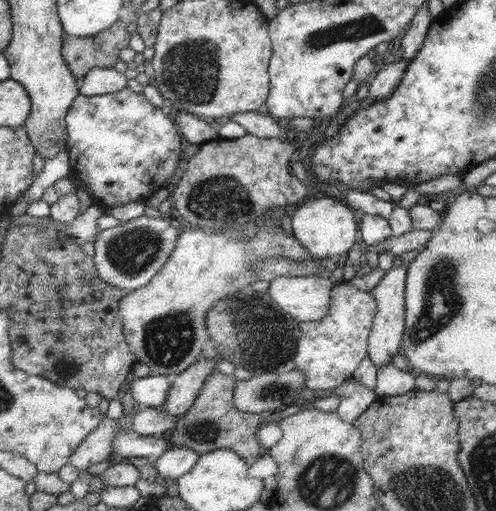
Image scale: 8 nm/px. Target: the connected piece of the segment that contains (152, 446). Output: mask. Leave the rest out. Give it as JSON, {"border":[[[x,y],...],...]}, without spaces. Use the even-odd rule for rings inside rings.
{"border":[[[118,431],[112,443],[112,453],[116,456],[130,456],[130,458],[149,458],[149,456],[161,457],[168,452],[167,435],[144,436],[134,431]]]}

